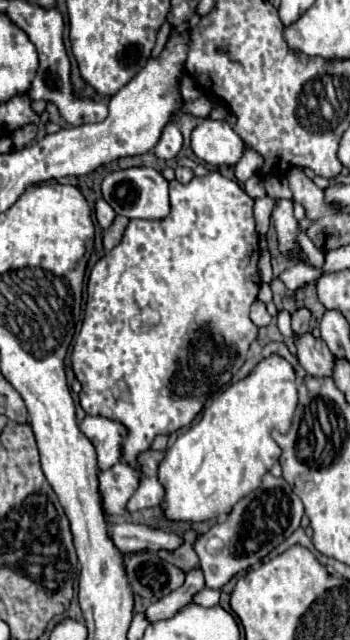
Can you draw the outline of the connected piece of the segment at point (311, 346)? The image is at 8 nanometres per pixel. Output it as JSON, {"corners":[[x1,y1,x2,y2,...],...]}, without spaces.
{"corners":[[310,332,294,334,296,358,300,366,312,376,332,376,334,354,328,350,324,340,314,338]]}

